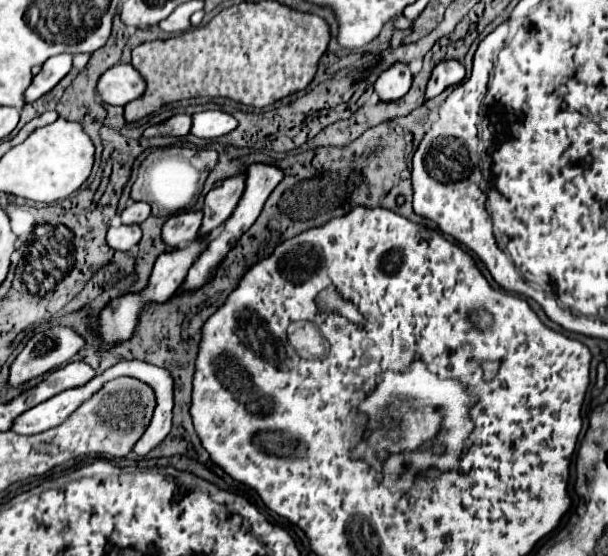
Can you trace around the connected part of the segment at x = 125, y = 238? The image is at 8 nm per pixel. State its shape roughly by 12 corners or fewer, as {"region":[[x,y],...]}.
{"region":[[111,225],[107,245],[131,251],[141,241],[139,225]]}

